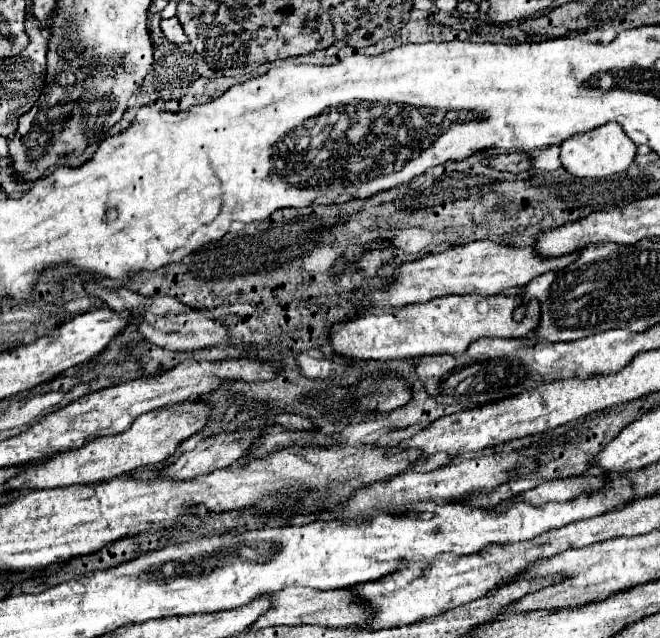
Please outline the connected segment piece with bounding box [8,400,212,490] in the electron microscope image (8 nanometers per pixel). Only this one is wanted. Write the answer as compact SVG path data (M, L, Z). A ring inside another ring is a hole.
M188 400L188 402L176 402L172 406L146 412L138 416L126 432L92 440L80 450L58 454L56 458L46 460L42 464L30 464L20 472L20 476L12 478L8 484L14 490L42 490L42 488L60 488L72 484L92 484L92 482L112 480L122 474L130 474L140 466L164 462L176 452L180 442L188 440L190 436L194 436L206 426L210 418L210 410L212 408L200 400Z

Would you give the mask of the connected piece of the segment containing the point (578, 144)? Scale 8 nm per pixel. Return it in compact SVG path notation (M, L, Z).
M608 122L600 128L594 128L592 132L572 136L560 146L562 166L576 178L604 178L610 174L624 172L634 162L634 156L636 144L624 134L624 130L616 122Z

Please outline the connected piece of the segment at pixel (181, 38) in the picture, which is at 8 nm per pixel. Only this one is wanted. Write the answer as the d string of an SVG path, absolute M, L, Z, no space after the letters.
M178 18L162 20L162 32L168 38L168 42L172 42L172 44L184 44L184 42L188 42L188 38L186 38L186 34L184 34Z

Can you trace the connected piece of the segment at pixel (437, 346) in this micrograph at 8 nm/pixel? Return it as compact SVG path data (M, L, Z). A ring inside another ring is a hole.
M442 296L426 304L410 304L392 312L366 312L342 324L330 346L336 354L362 360L394 360L418 358L426 354L464 354L466 348L484 336L526 338L540 320L538 300L526 302L526 312L520 322L514 320L514 310L522 306L522 296Z

